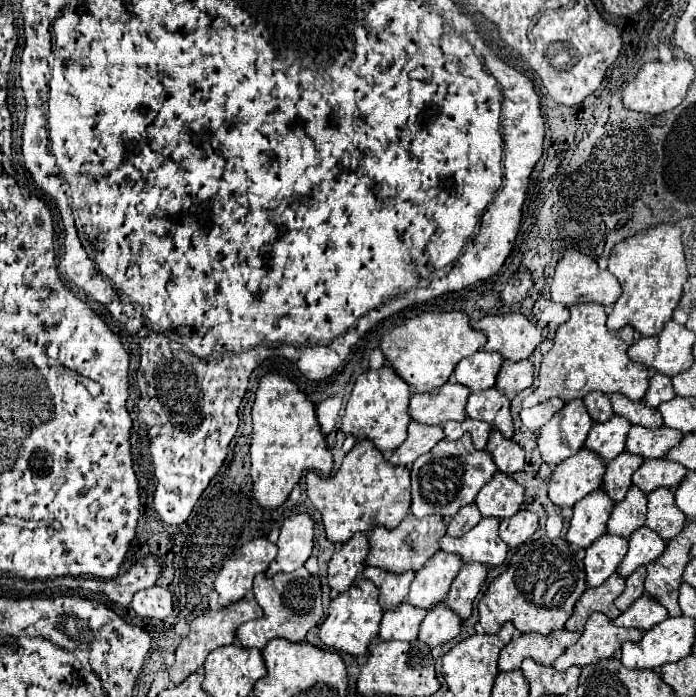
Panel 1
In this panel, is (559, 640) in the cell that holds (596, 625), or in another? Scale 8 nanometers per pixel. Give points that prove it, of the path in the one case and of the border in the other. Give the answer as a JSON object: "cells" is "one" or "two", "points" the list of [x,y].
{"cells":"two","points":[[552,666],[556,659],[566,652],[568,647],[578,642],[581,632]]}

